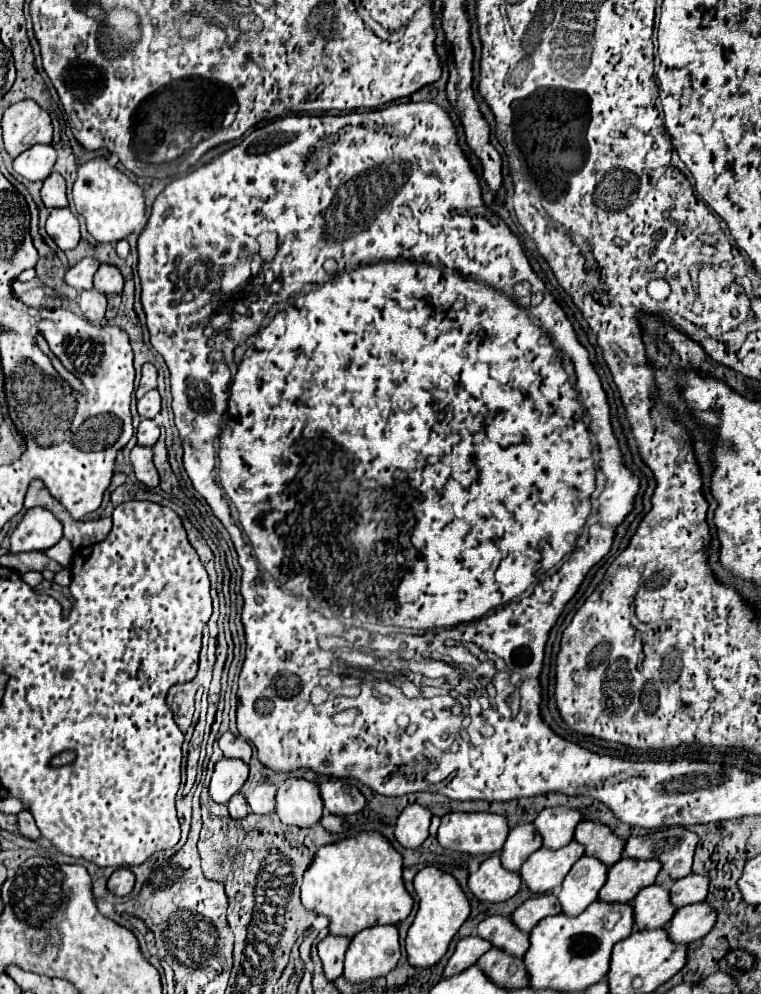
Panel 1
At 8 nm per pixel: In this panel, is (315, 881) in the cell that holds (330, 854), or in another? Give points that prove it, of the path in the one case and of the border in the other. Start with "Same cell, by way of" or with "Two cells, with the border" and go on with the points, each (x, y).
Same cell, by way of (327, 868)

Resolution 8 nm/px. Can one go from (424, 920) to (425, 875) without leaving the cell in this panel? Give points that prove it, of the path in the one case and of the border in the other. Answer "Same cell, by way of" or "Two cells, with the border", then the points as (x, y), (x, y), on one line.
Same cell, by way of (428, 898)

